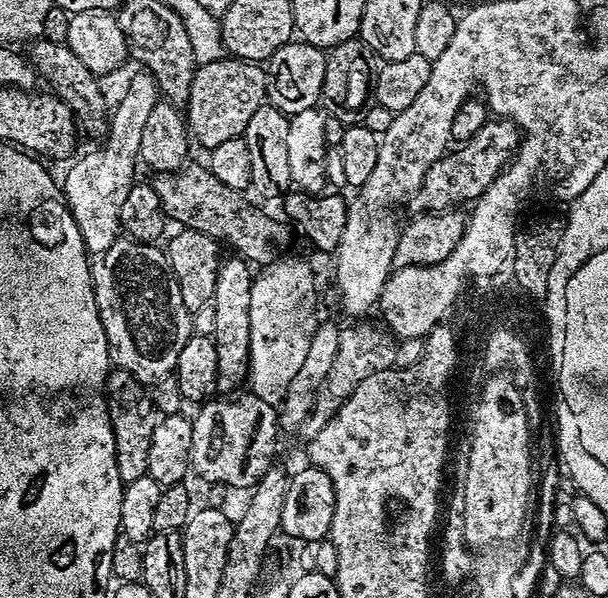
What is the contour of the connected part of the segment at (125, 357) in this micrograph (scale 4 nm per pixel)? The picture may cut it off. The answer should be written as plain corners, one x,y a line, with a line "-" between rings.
119,238
91,265
94,302
98,306
102,330
106,334
109,361
115,367
134,374
134,378
146,386
152,386
155,380
164,380
167,376
169,379
175,373
176,356
193,335
193,313
182,302
178,282
170,270
168,253
163,247
156,247
160,246
143,240

